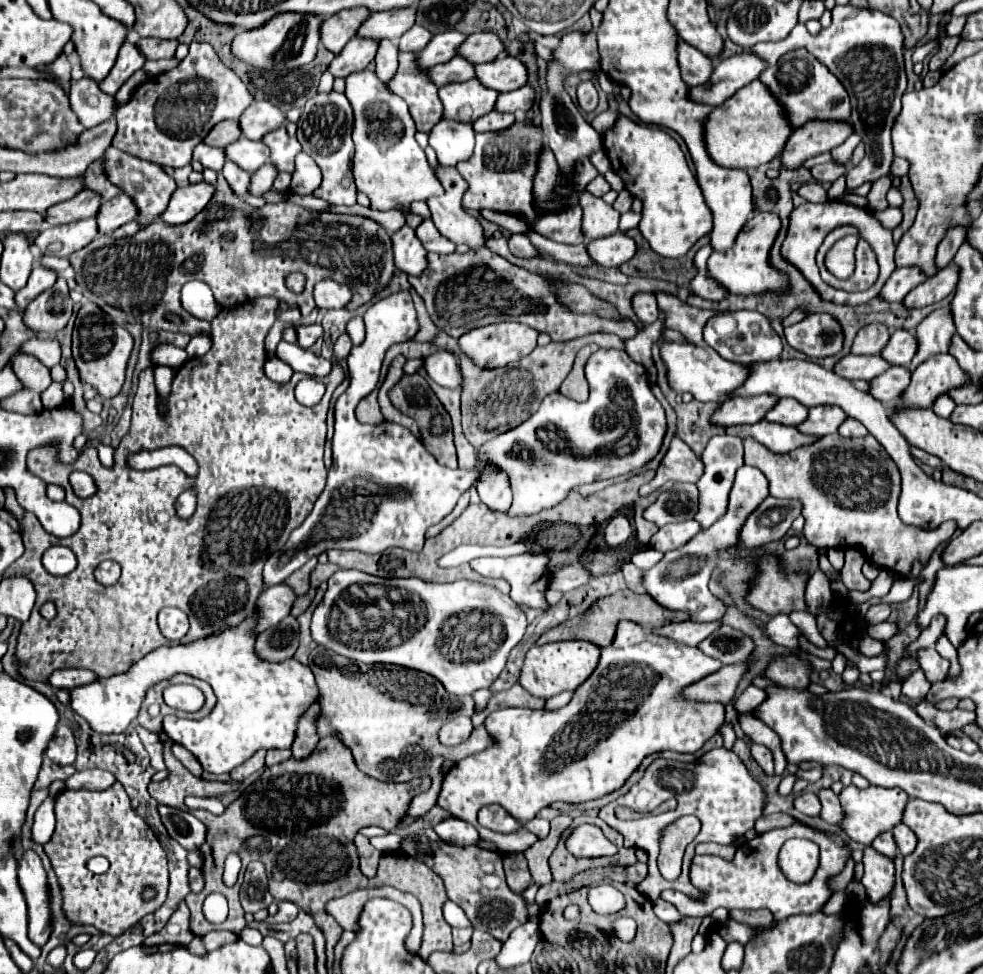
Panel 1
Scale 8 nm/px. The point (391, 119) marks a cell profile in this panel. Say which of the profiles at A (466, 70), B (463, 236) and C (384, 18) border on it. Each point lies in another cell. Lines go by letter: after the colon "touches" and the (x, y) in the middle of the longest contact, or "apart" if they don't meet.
A: apart
B: touches (440, 183)
C: apart

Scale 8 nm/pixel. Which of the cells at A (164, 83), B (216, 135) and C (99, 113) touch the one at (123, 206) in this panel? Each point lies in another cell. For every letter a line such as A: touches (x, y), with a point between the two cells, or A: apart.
A: apart
B: apart
C: apart

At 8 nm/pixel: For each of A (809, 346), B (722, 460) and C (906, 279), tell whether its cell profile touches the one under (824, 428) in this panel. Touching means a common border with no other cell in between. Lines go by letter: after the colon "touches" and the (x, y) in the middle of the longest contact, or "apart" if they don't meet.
A: apart
B: apart
C: apart

